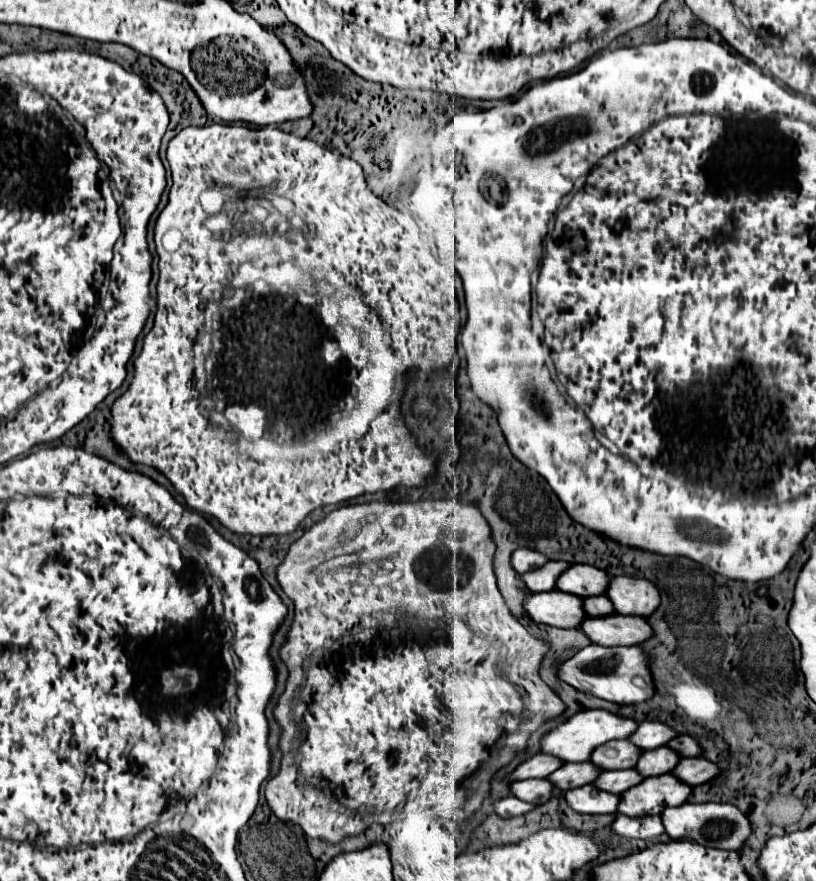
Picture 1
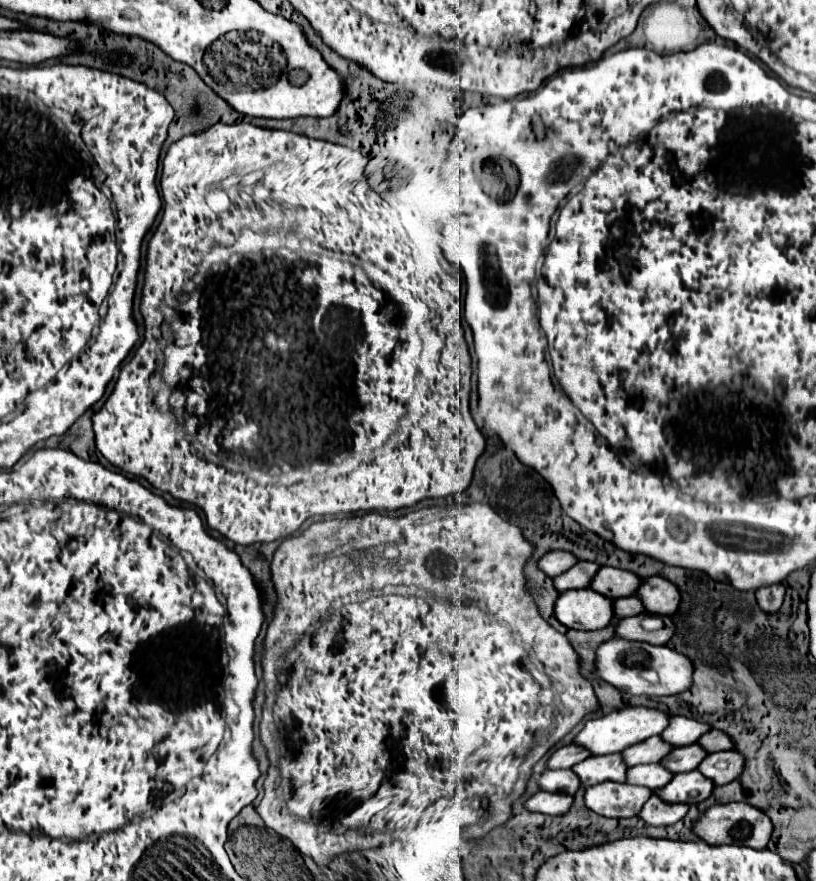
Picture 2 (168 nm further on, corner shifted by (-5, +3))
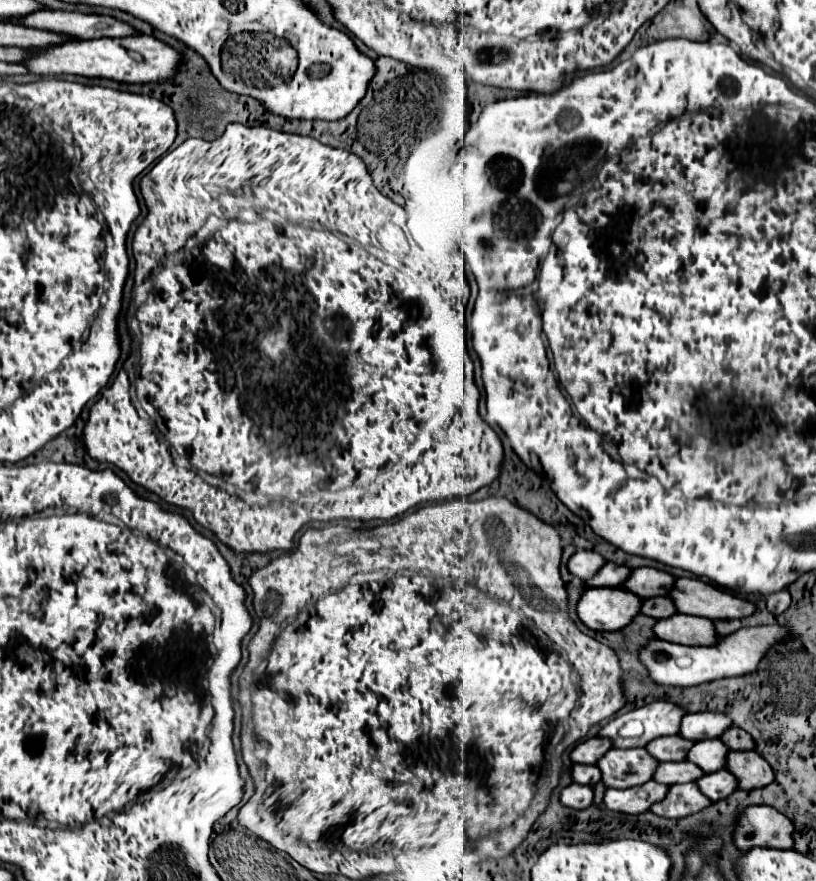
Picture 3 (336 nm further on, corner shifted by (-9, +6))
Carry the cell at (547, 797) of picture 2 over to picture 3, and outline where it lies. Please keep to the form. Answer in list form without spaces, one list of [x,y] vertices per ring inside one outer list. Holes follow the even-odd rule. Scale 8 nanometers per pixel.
[[[568,785],[560,793],[560,803],[570,809],[584,809],[592,803],[592,787],[590,785]]]

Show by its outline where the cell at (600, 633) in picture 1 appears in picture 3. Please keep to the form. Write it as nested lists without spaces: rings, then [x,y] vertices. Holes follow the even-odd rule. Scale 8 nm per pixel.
[[[672,615],[666,619],[658,619],[652,627],[658,639],[682,645],[712,645],[716,643],[714,625],[710,619],[694,617],[694,615]]]

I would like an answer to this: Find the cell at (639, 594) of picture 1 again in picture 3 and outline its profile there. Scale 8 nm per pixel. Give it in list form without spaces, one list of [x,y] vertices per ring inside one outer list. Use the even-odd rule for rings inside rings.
[[[676,579],[670,599],[678,613],[700,615],[708,619],[742,619],[754,613],[754,603],[734,597],[700,579]]]

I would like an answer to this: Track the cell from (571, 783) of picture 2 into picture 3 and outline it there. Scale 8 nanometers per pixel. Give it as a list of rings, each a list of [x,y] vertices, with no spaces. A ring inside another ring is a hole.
[[[572,765],[570,777],[574,783],[580,783],[580,785],[594,785],[600,781],[600,773],[596,765]]]

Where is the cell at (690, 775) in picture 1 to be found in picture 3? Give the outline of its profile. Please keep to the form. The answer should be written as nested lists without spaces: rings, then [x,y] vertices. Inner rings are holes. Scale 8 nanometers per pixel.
[[[730,751],[726,755],[726,771],[734,773],[740,789],[764,787],[774,779],[770,765],[754,751]]]

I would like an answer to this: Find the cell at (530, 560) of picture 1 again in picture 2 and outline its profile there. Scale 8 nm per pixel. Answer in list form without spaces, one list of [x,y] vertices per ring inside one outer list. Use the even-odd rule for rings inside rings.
[[[556,550],[556,552],[548,552],[538,564],[540,564],[540,568],[548,574],[548,576],[560,576],[560,574],[564,574],[566,570],[570,570],[574,564],[578,564],[580,560],[574,556],[574,554],[570,554],[570,552],[562,552],[562,550]]]

